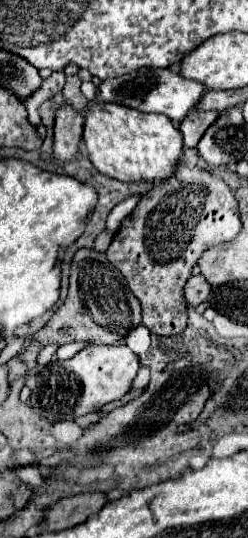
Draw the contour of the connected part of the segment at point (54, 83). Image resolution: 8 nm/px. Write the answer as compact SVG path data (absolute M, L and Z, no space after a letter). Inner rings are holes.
M57 71L57 73L51 73L51 77L43 79L41 87L31 95L25 102L28 112L28 120L34 126L39 126L41 123L40 116L38 114L39 105L41 105L47 99L55 97L61 89L63 89L63 83L65 83L65 73L63 71Z

